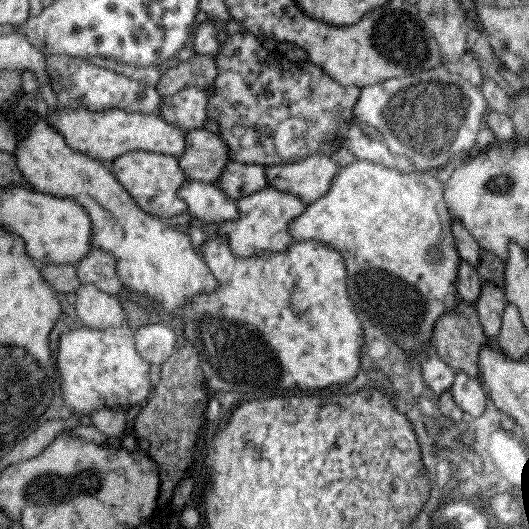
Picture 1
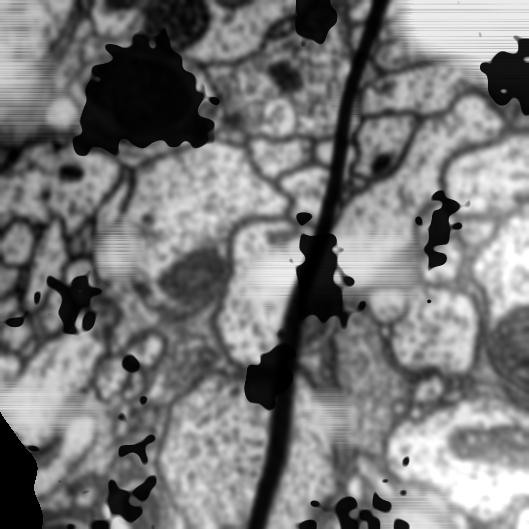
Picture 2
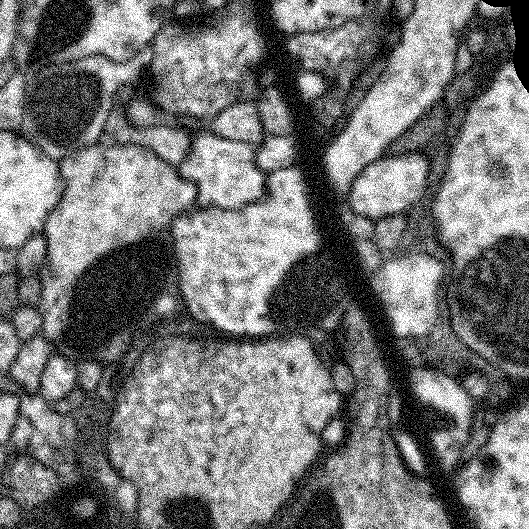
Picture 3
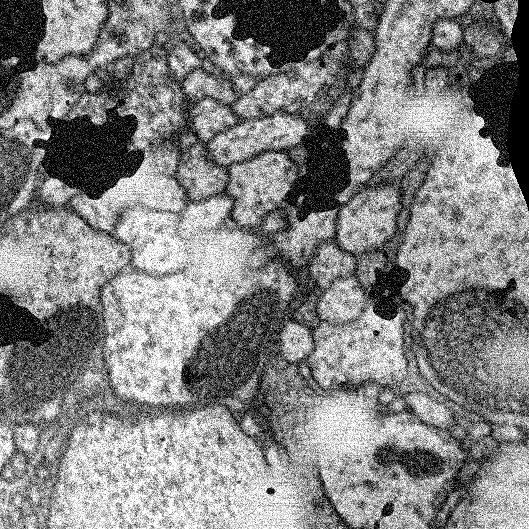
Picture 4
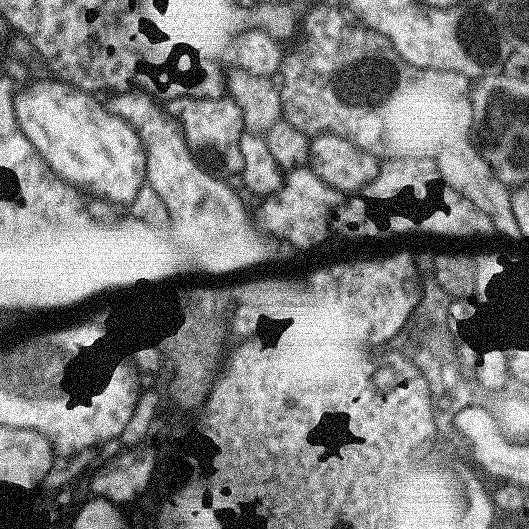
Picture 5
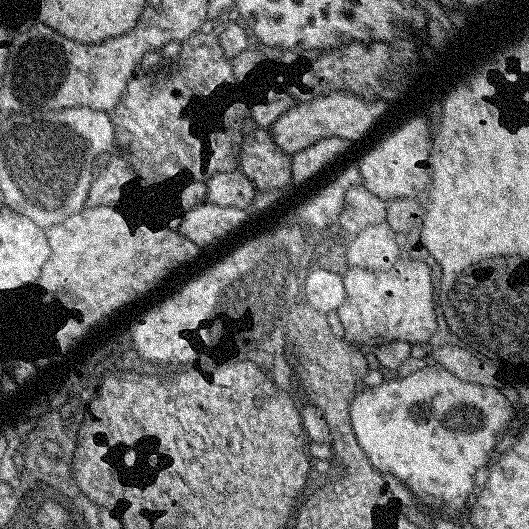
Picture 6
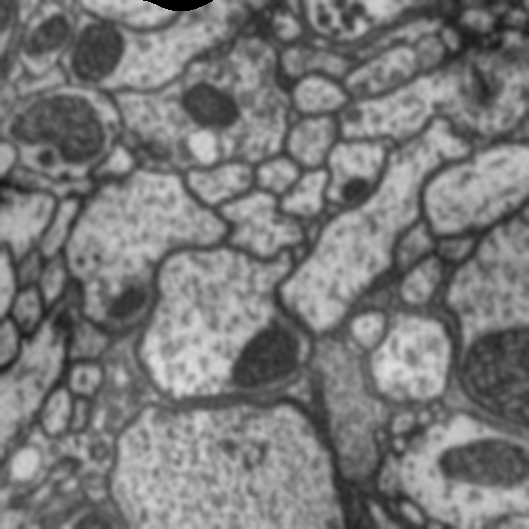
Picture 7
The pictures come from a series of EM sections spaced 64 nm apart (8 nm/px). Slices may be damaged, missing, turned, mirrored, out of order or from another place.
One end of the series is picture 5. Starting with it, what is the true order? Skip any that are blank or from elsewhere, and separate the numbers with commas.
5, 7, 2, 1, 6, 4, 3

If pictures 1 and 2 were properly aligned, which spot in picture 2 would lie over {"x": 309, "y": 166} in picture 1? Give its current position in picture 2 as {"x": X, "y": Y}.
{"x": 263, "y": 144}

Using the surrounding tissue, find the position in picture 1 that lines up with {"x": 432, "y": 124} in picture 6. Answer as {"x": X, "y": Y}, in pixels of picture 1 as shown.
{"x": 10, "y": 216}

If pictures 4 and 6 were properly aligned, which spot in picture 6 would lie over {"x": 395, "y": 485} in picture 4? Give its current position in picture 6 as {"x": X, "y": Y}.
{"x": 432, "y": 439}

